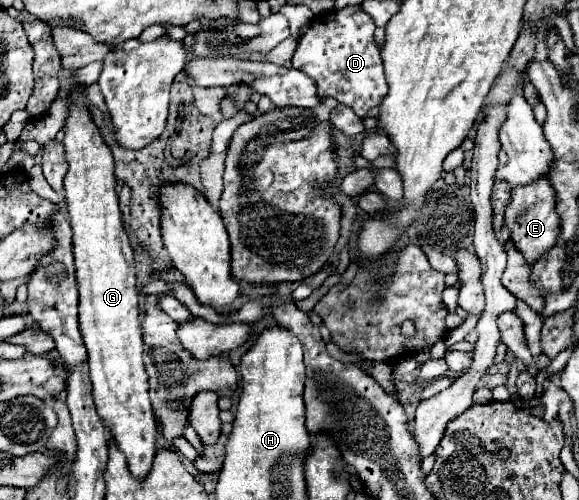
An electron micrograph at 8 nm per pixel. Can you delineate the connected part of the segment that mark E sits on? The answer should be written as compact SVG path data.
M546 177L528 187L516 187L512 193L512 205L506 209L504 223L508 229L512 229L512 243L520 249L520 253L524 253L530 263L552 249L560 235L560 217L556 213L556 199L550 179Z

